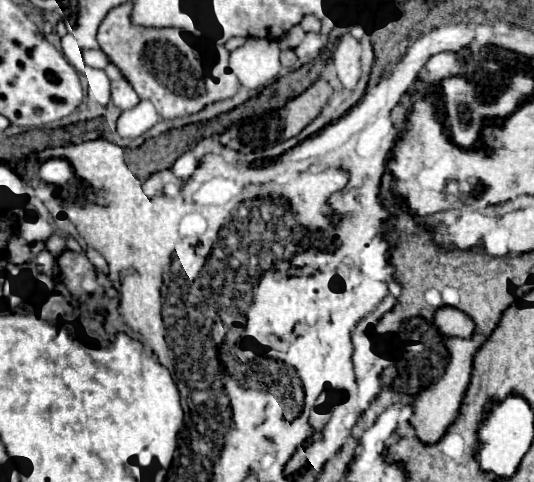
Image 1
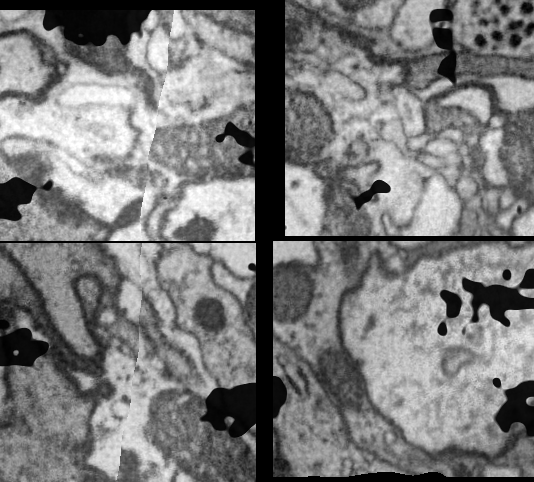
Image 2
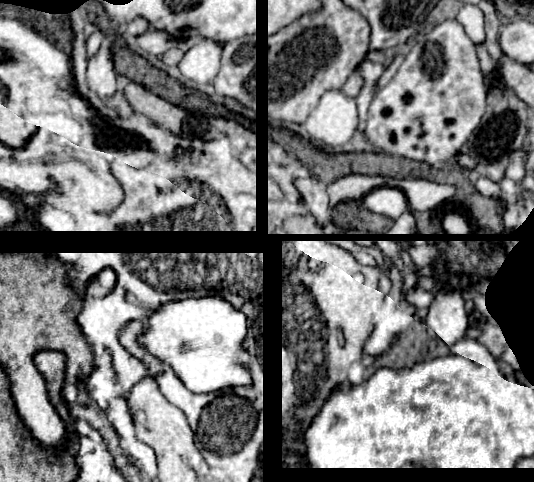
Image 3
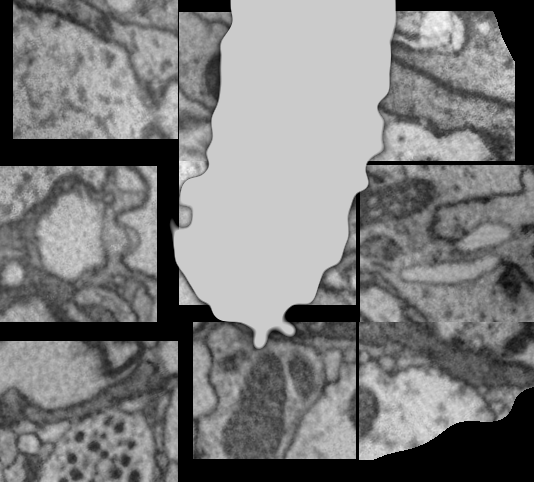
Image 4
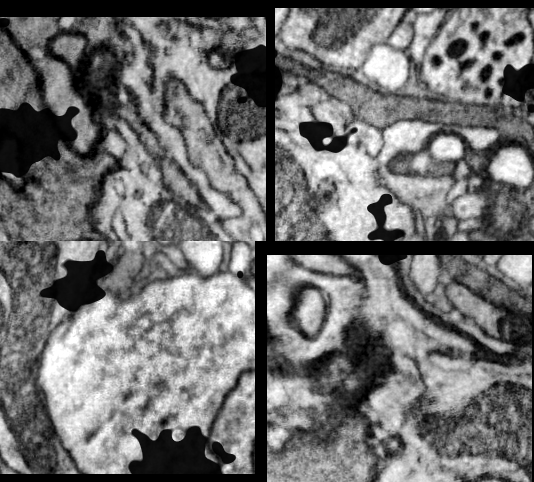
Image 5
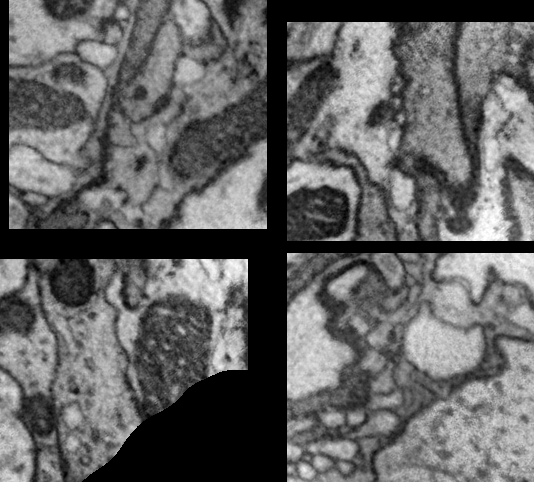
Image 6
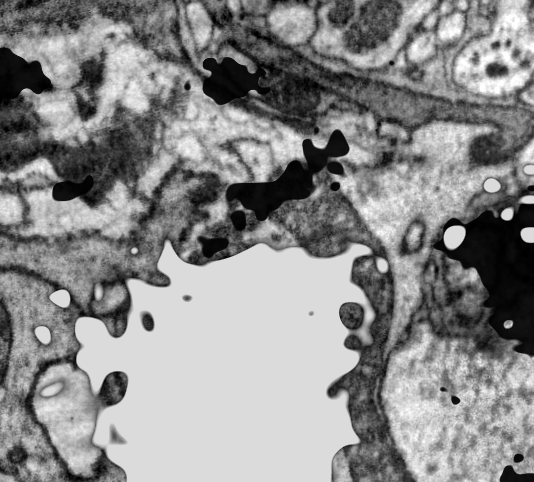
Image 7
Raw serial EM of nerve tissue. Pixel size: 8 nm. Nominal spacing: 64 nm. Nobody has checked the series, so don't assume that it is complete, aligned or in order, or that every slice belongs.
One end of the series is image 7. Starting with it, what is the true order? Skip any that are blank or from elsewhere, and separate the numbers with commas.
7, 1, 5, 3, 2, 6, 4

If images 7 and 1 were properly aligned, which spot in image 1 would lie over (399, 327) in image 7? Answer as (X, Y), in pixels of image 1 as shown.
(153, 341)

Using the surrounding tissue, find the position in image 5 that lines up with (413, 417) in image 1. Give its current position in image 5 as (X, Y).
(107, 138)

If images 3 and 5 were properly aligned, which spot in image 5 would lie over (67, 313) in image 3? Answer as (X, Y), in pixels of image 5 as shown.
(352, 478)

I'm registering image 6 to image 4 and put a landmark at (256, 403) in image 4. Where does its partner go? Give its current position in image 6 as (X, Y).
(36, 111)

